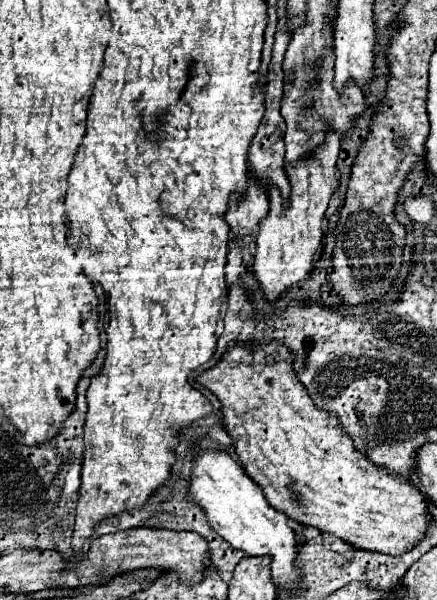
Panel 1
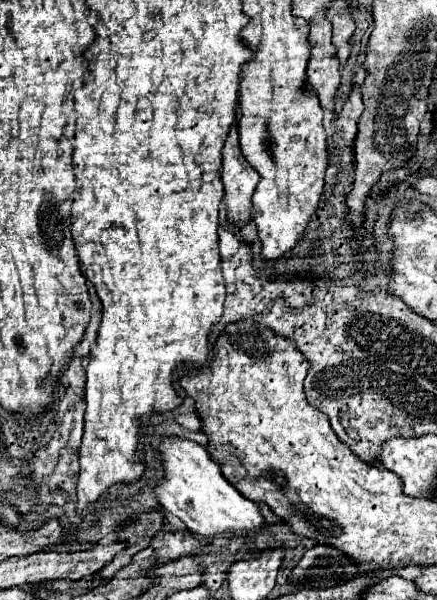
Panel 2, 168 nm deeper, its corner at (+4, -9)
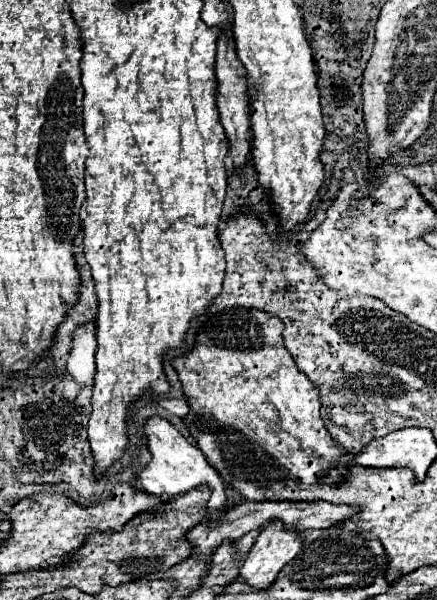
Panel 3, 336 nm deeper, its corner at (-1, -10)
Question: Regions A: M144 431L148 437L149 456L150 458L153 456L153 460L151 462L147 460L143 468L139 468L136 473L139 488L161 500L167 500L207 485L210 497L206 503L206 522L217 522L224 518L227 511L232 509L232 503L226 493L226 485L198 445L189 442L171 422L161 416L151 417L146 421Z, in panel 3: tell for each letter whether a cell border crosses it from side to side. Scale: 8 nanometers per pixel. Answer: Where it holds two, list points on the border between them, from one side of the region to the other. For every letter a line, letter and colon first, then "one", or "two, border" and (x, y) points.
A: one

